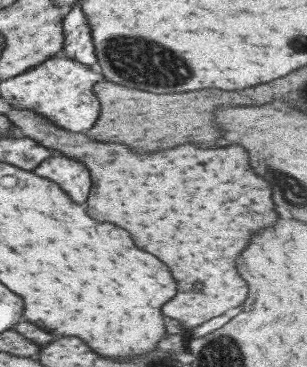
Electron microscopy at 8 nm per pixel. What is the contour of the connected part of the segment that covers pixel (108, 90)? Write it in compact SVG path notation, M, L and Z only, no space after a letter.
M104 79L92 85L92 91L99 103L96 121L85 131L89 139L104 143L120 143L132 149L132 127L138 129L140 153L170 149L180 143L202 143L220 137L220 131L212 125L212 107L218 107L208 95L210 91L192 91L180 93L180 97L172 95L156 95L156 93L134 91L123 85L110 83Z

